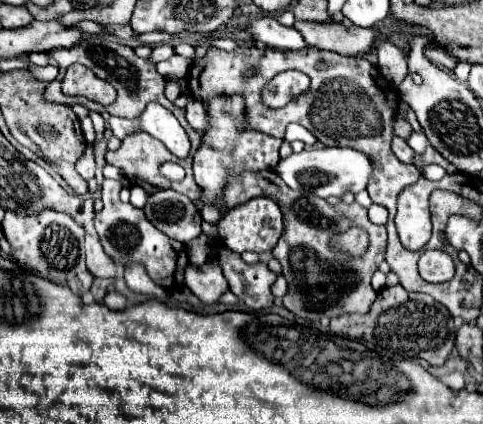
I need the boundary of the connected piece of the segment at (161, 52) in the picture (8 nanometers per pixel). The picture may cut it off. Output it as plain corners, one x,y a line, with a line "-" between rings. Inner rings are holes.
157,44
157,46
153,48
151,60
155,60
155,62
161,62
161,60
169,60
173,54
175,54
173,46
169,46
169,44

